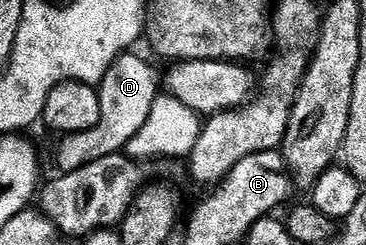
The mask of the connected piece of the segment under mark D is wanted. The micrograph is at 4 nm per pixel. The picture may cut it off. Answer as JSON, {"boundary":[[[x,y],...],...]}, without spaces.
{"boundary":[[[135,52],[121,54],[106,70],[98,85],[101,120],[92,129],[81,134],[66,135],[60,139],[57,152],[58,171],[71,173],[89,162],[124,151],[129,140],[141,130],[149,118],[155,99],[159,96],[159,76],[156,70]]]}

